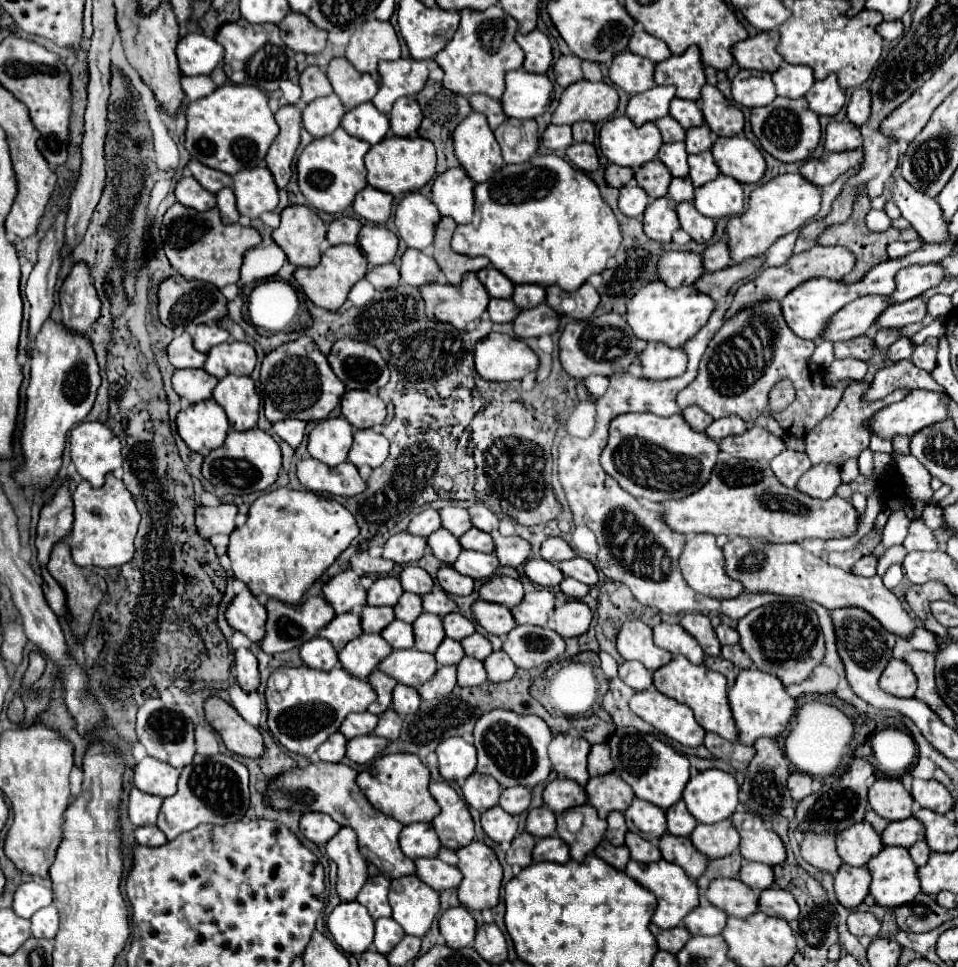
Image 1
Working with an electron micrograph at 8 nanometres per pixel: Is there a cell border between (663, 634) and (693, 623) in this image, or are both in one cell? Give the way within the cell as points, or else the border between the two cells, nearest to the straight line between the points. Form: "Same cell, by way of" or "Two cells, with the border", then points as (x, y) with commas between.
Two cells, with the border (679, 624), (688, 633), (690, 633), (690, 635), (696, 641), (698, 641), (698, 643), (702, 646), (705, 656)

